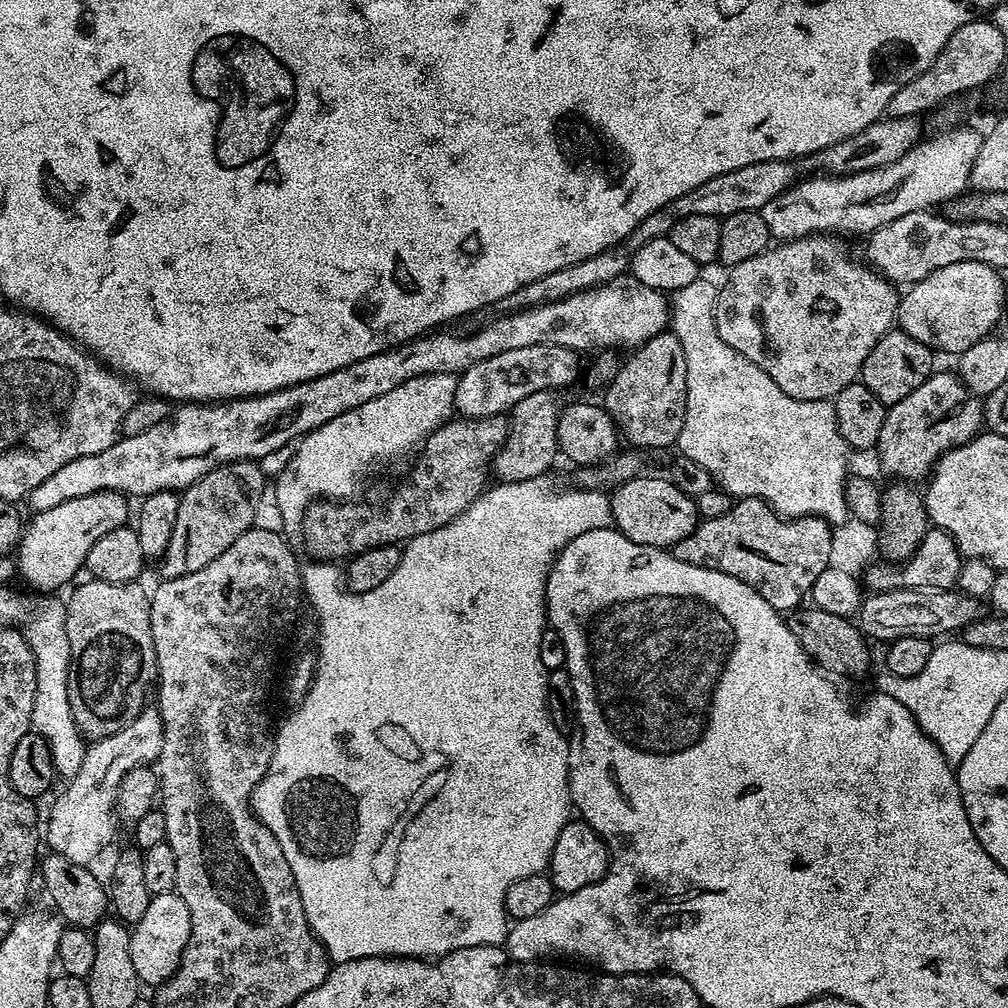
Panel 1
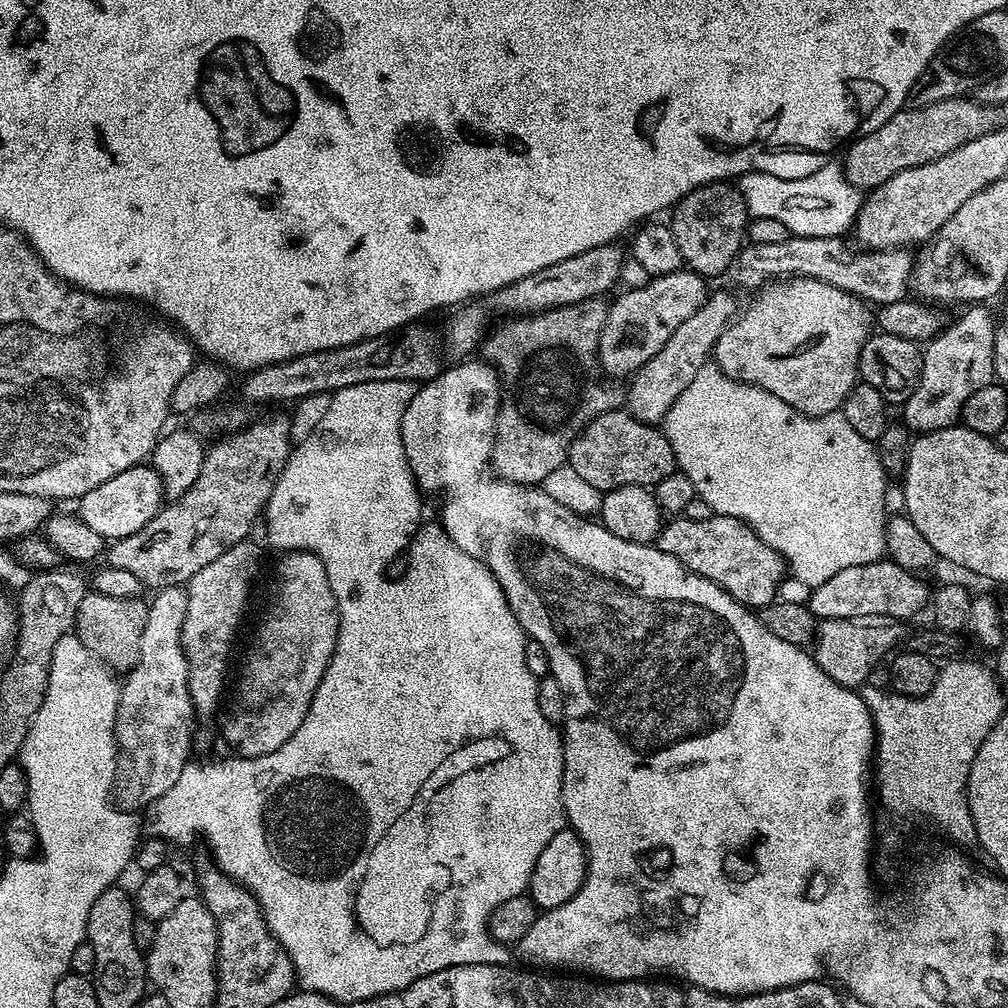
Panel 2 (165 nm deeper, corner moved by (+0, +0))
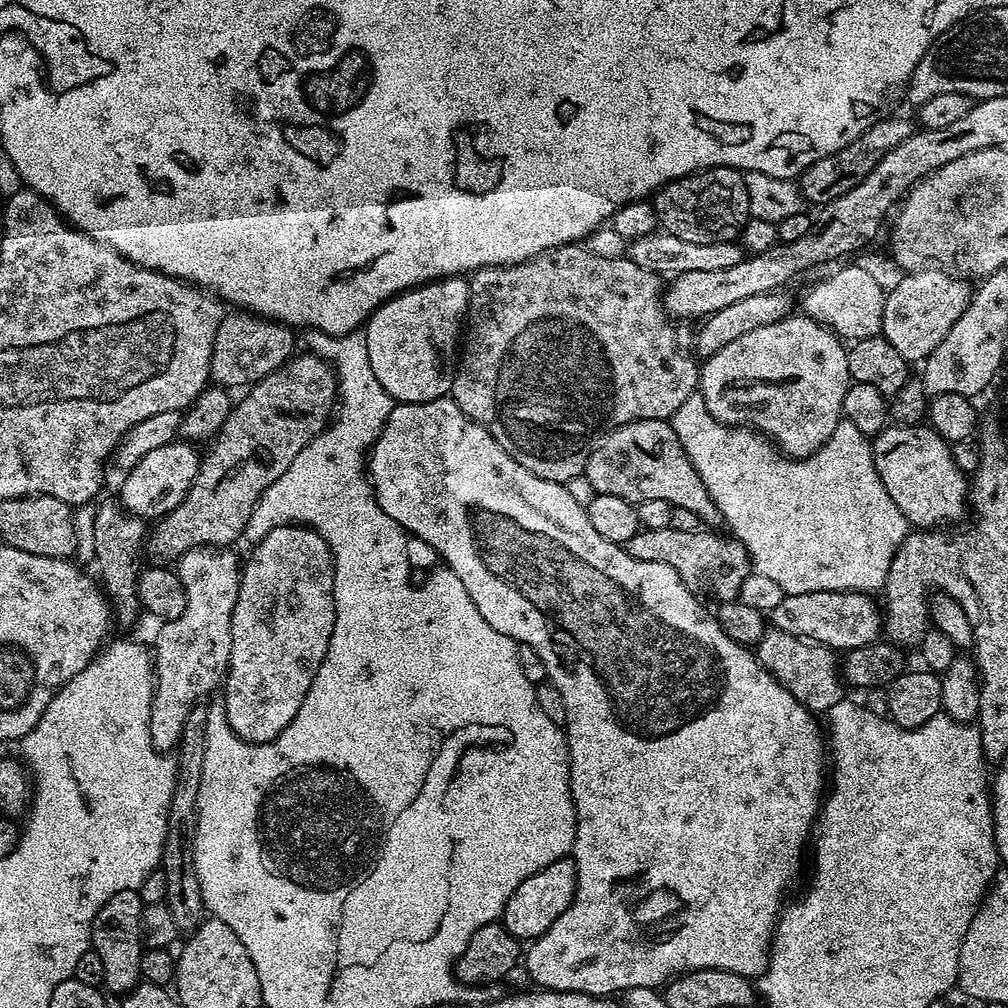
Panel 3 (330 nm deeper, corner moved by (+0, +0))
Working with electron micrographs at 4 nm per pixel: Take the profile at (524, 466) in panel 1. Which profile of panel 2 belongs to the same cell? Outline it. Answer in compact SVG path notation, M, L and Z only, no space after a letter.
M681 270L674 274L652 278L646 286L640 289L629 288L622 291L616 301L608 304L606 322L600 335L600 367L609 377L631 377L666 342L670 342L670 334L704 306L704 301L710 295L705 277L691 270Z

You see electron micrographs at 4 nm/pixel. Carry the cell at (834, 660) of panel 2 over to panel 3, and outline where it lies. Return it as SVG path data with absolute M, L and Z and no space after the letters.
M773 627L764 633L754 647L756 658L765 670L798 702L806 705L813 714L827 714L834 705L845 699L846 688L842 683L842 664L837 653L824 644L800 640L794 634L786 634Z

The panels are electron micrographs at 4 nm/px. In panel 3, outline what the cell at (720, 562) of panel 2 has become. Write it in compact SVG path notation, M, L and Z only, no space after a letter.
M641 528L626 547L631 556L642 562L662 562L670 566L670 570L682 578L684 585L701 598L717 596L720 602L735 601L742 590L742 582L746 582L748 573L753 571L752 561L739 540L727 535L715 536L712 532L715 531L686 533L672 528Z

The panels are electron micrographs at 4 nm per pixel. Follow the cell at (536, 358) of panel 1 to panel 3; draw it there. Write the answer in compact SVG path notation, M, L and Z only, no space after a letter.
M455 399L431 400L422 404L396 404L386 426L380 431L379 438L372 443L366 457L366 475L372 486L372 495L376 497L380 509L390 518L394 518L394 522L398 522L398 526L403 528L409 537L434 546L439 559L454 574L458 574L458 578L462 578L462 586L466 586L466 594L470 594L474 606L478 606L478 614L482 614L482 618L486 618L486 622L490 626L494 626L494 630L498 630L498 634L506 634L517 644L530 646L530 650L538 653L538 658L542 658L542 662L546 666L548 680L556 687L558 694L562 694L562 702L566 702L570 790L576 811L576 841L570 853L571 859L576 862L576 897L572 899L572 904L568 909L560 915L558 922L554 922L554 926L550 926L550 930L546 930L546 934L531 941L523 953L522 964L528 967L528 976L536 983L533 985L537 989L549 992L581 992L591 996L611 997L613 994L626 994L631 988L659 989L661 986L667 985L673 976L679 976L681 972L693 972L703 968L730 970L734 974L749 978L759 977L760 973L768 967L768 957L772 950L772 936L776 933L776 921L780 919L780 913L786 904L784 895L787 894L788 887L795 882L796 875L800 872L800 859L804 856L804 847L807 844L809 847L810 841L813 839L822 797L826 792L826 740L822 735L821 725L820 728L816 725L817 717L809 712L805 704L798 702L798 698L794 698L794 694L790 694L790 690L783 688L762 667L751 647L744 647L734 638L730 638L719 624L717 617L712 614L708 616L707 610L700 605L703 604L701 597L690 591L682 582L682 578L678 578L678 574L674 574L674 570L670 570L670 566L666 566L662 562L642 562L631 556L627 547L606 542L606 538L602 538L602 534L598 534L598 530L594 530L594 526L590 526L587 507L574 502L574 494L570 494L567 484L550 482L546 478L538 478L534 474L530 474L530 470L526 470L526 466L522 466L514 458L510 458L510 454L506 454L506 450L502 450L502 446L498 446L496 439L481 424L475 424L473 420L469 420L464 411L456 405Z

